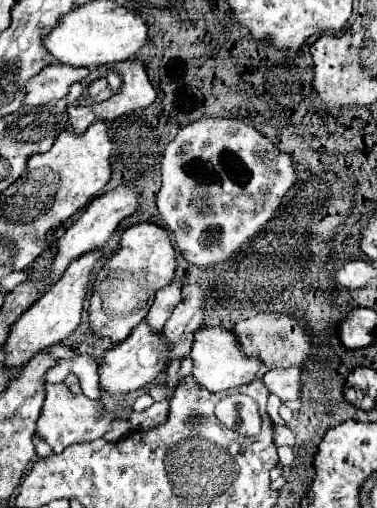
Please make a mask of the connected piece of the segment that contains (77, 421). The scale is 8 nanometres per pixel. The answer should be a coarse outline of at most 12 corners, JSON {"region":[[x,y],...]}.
{"region":[[47,383],[37,433],[59,454],[101,439],[115,415]]}

